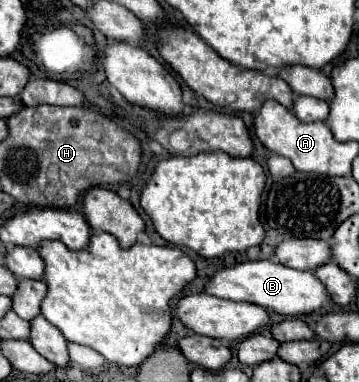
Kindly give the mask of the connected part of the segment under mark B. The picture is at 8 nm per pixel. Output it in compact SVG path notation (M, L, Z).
M247 261L247 263L239 263L235 267L223 269L211 277L211 281L207 285L207 293L215 295L215 297L223 297L223 299L257 303L265 309L277 311L287 317L321 311L333 303L327 287L323 287L323 283L319 283L319 279L315 279L313 271L289 269L287 265L283 265L279 261Z

